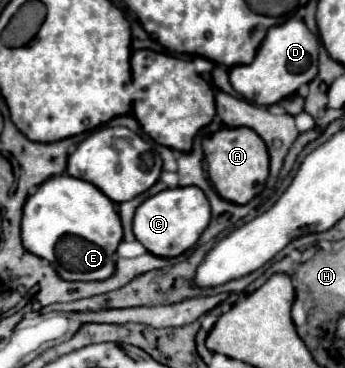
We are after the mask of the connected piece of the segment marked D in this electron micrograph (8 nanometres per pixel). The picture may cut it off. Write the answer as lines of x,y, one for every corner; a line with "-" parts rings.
289,19
267,31
251,65
237,65
229,71
233,89
251,103
271,105
283,101
317,77
317,39
301,19

